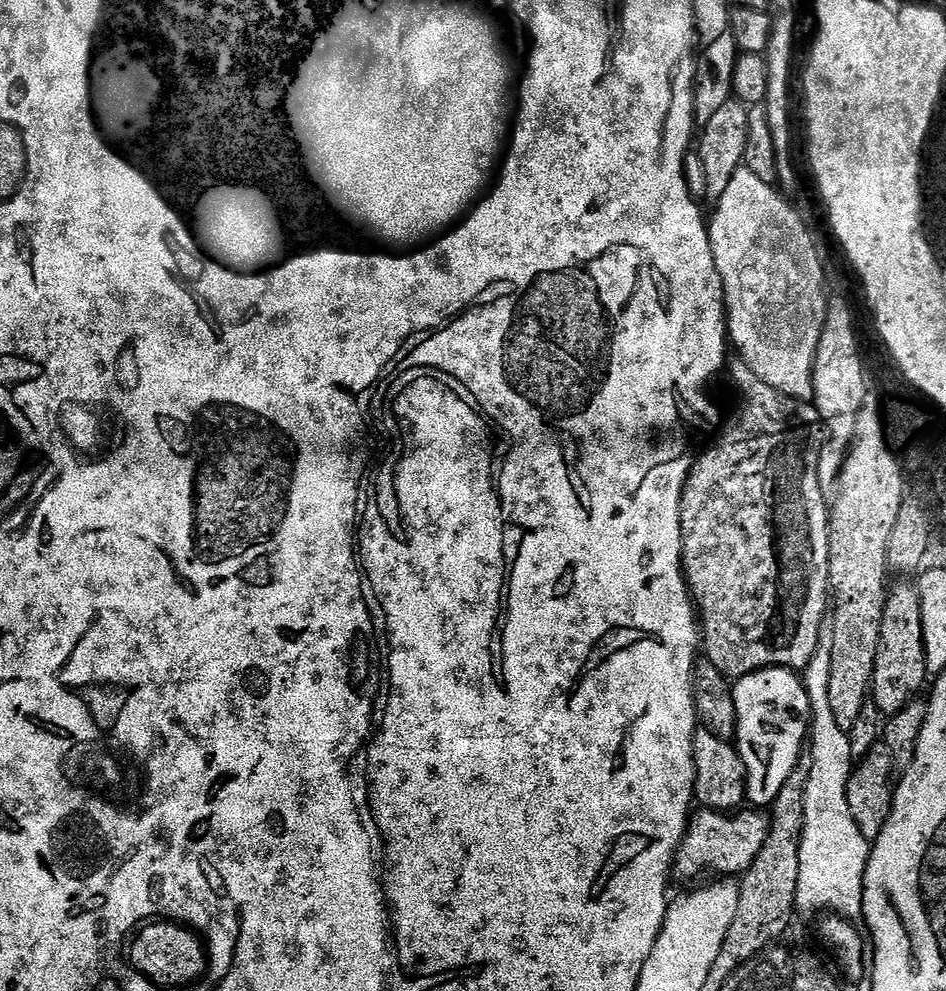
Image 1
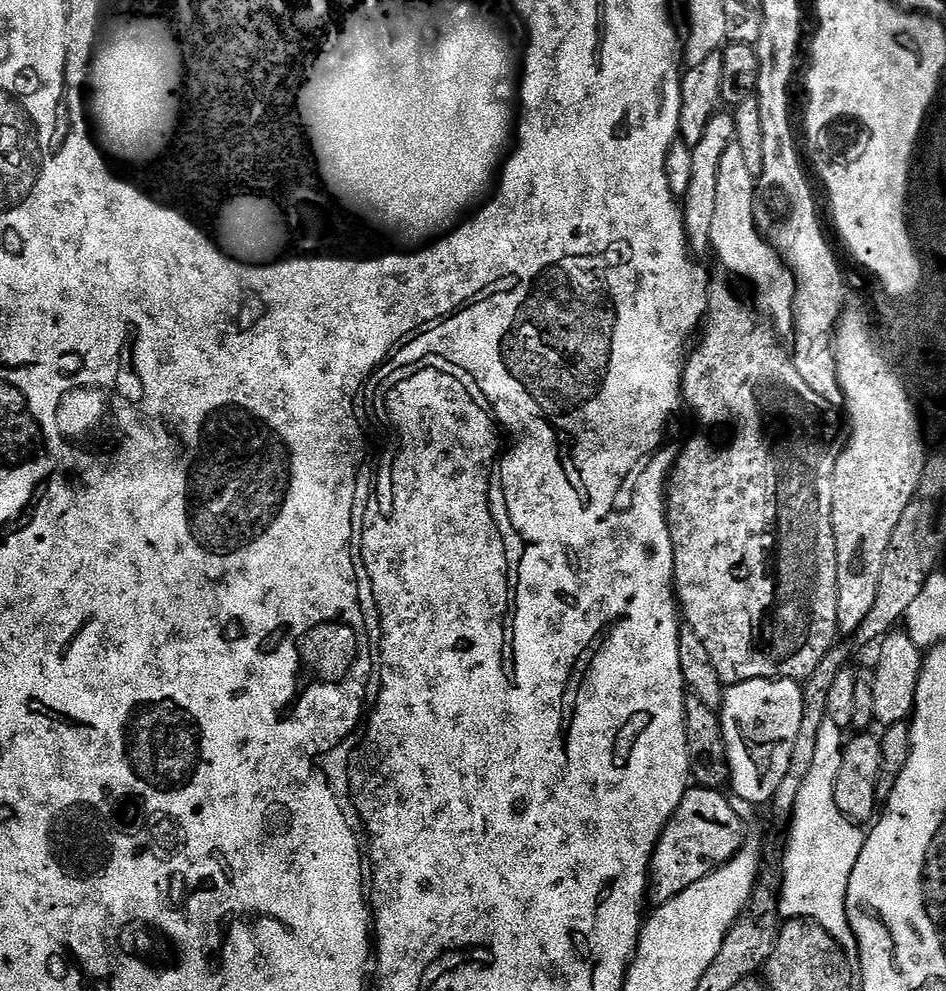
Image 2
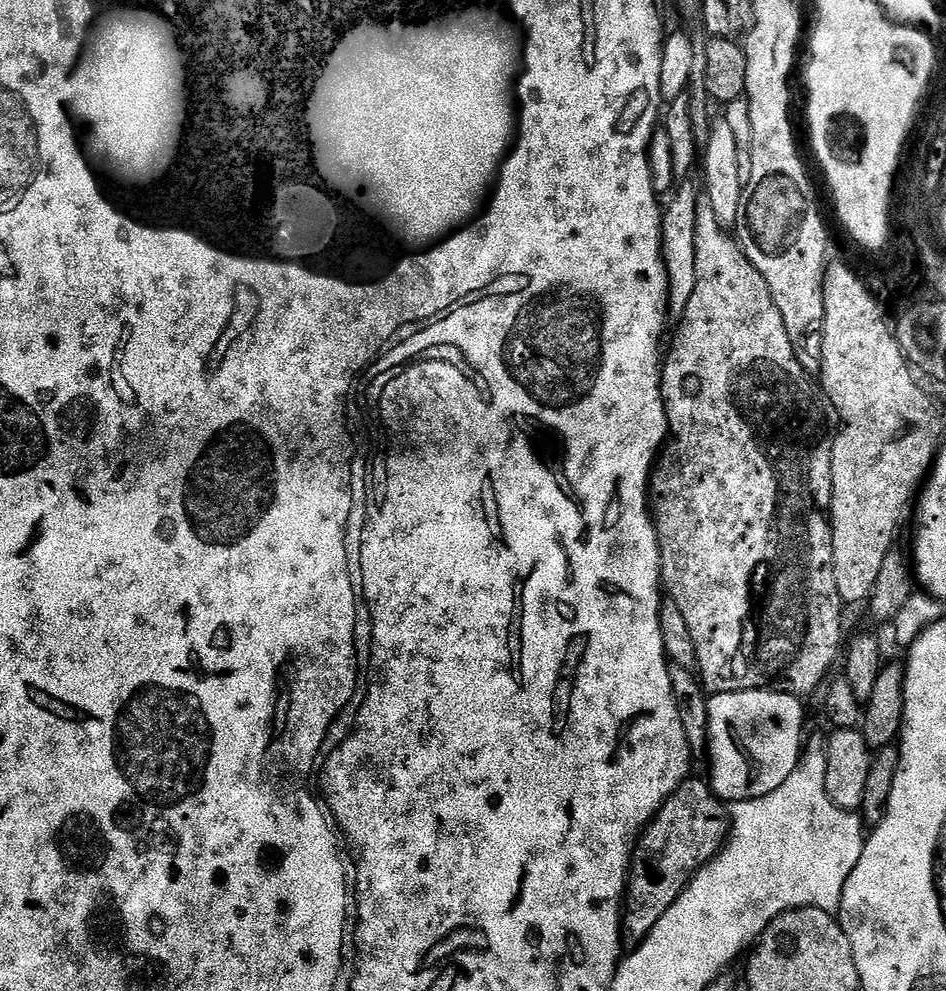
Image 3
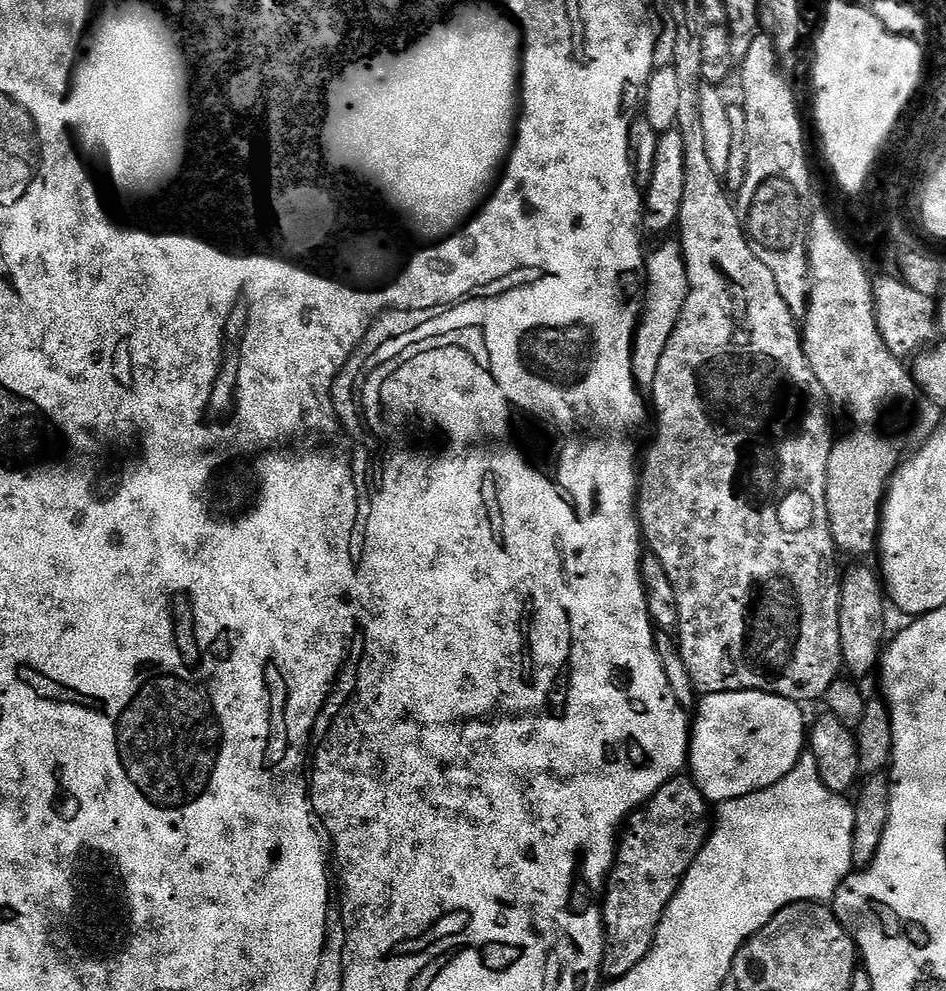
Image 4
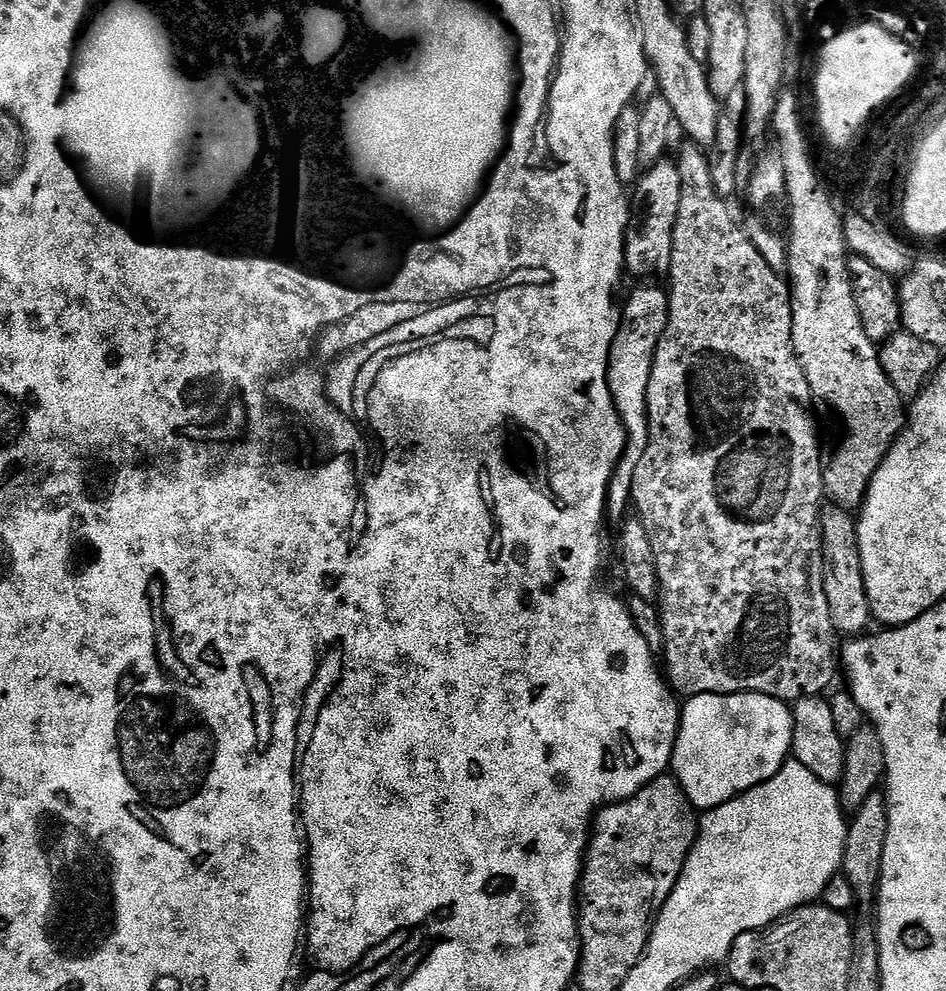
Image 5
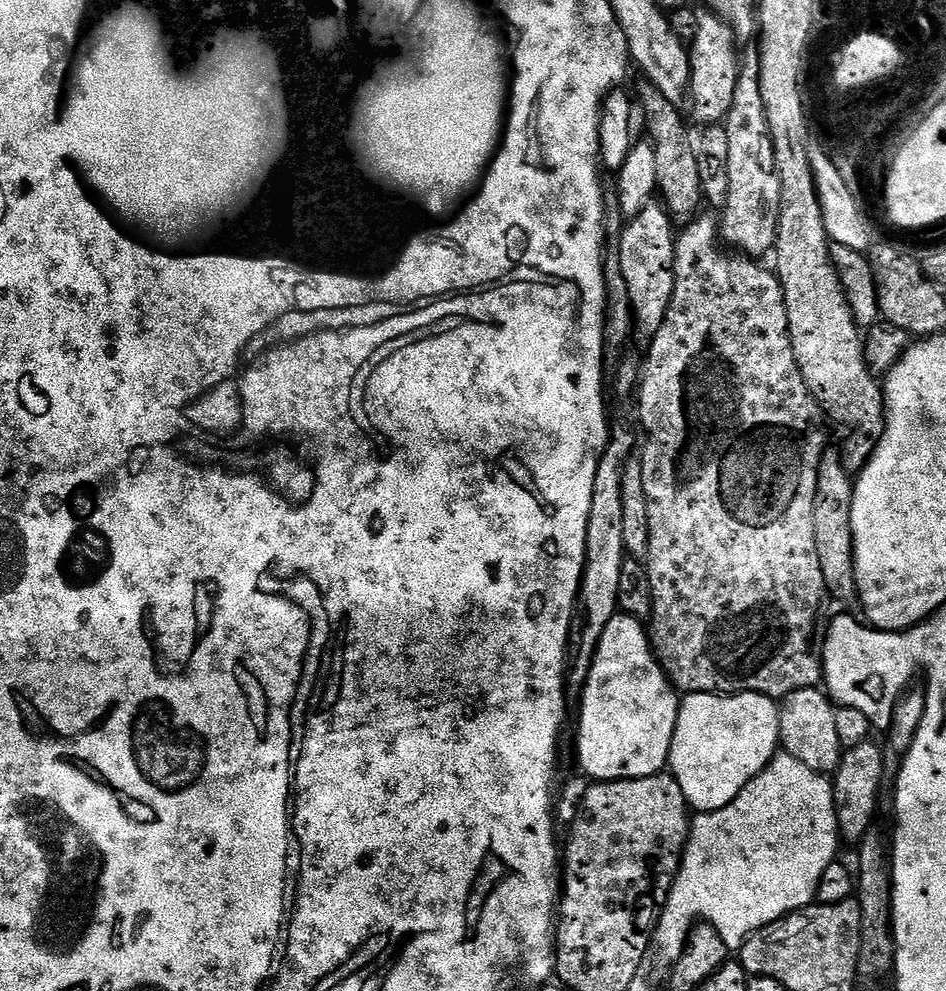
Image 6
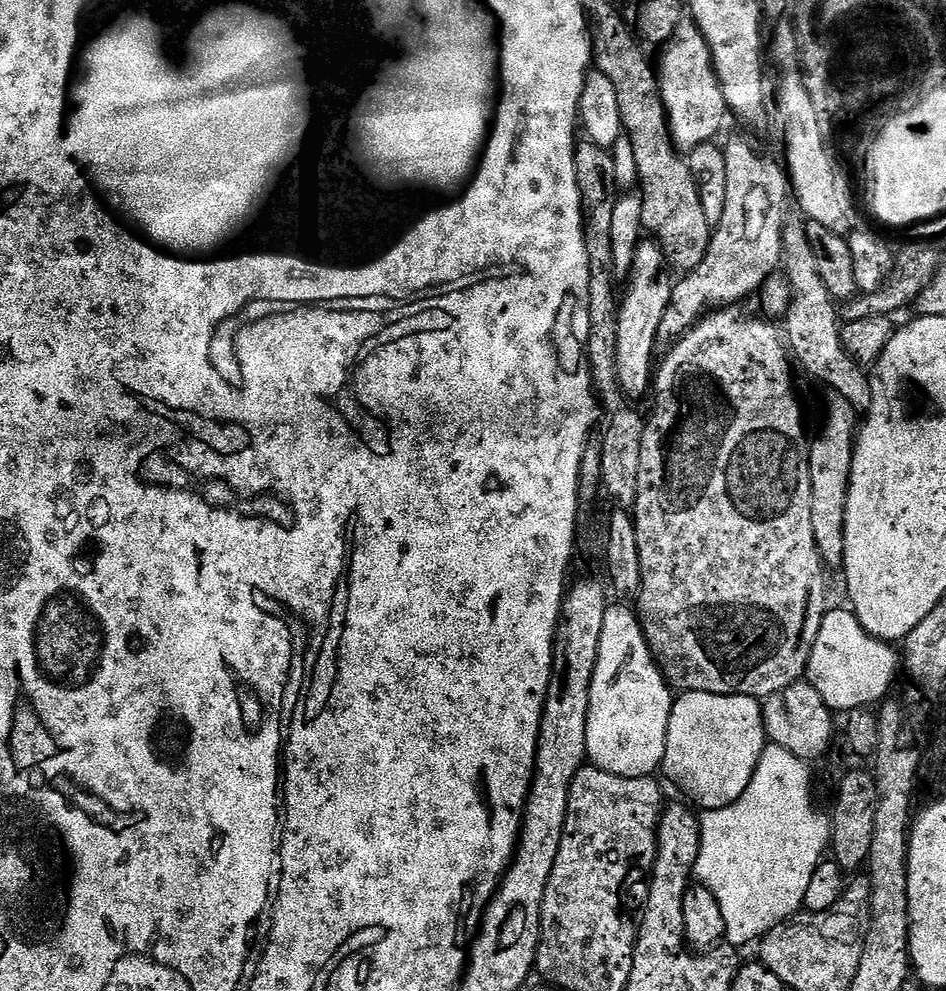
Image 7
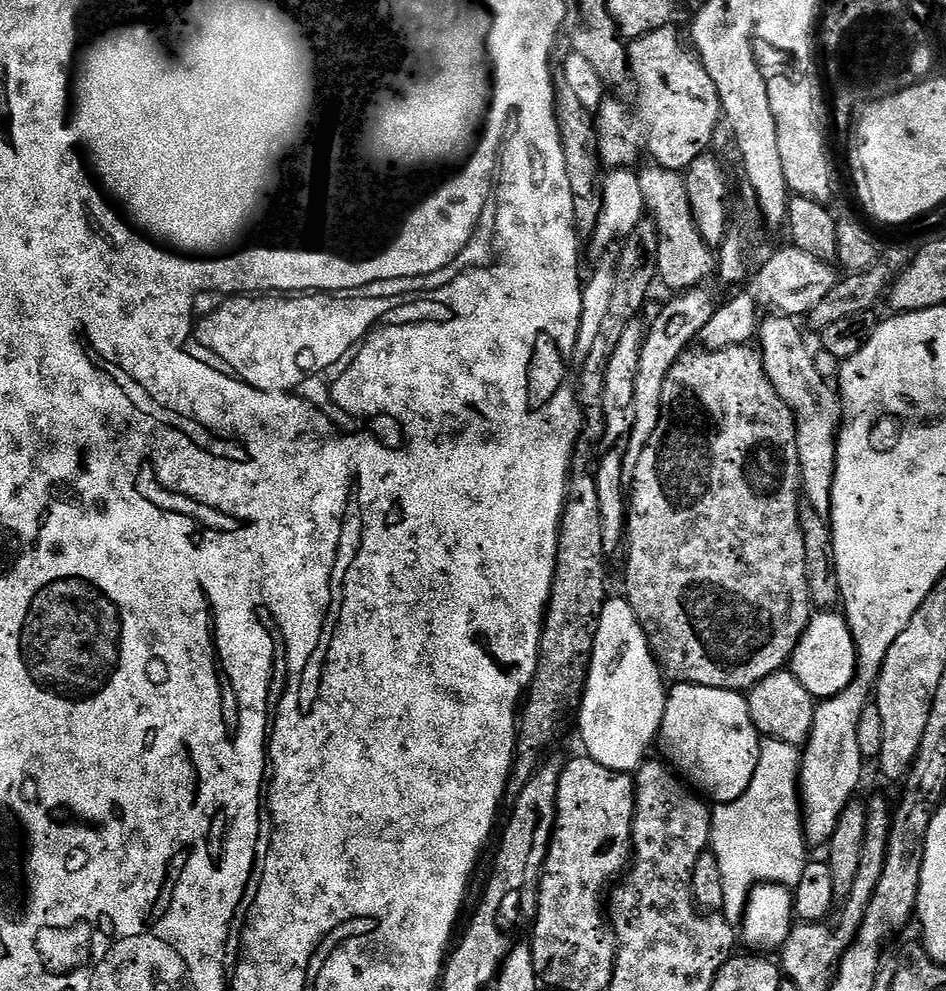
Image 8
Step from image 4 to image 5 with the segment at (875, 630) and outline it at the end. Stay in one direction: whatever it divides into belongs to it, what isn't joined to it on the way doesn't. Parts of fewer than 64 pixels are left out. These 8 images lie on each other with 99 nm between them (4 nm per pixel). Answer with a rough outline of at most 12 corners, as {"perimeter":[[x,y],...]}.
{"perimeter":[[839,505],[820,518],[824,580],[837,633],[872,622],[857,519]]}

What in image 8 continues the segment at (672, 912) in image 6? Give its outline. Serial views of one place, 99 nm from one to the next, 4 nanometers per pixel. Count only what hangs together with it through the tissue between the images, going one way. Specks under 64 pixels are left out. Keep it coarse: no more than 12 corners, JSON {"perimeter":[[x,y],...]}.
{"perimeter":[[765,739],[746,794],[712,813],[723,915],[810,863],[799,747]]}

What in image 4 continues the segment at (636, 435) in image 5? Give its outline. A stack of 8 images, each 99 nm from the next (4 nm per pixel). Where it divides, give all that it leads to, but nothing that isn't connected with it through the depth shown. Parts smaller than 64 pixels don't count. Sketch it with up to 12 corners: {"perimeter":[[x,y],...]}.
{"perimeter":[[679,241],[645,261],[632,347],[636,384],[650,390],[688,296]]}

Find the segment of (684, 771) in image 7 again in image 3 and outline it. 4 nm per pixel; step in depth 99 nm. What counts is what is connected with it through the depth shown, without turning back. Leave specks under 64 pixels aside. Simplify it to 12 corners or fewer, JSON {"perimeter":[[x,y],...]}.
{"perimeter":[[801,697],[709,699],[706,756],[721,801],[762,798],[794,774]]}

